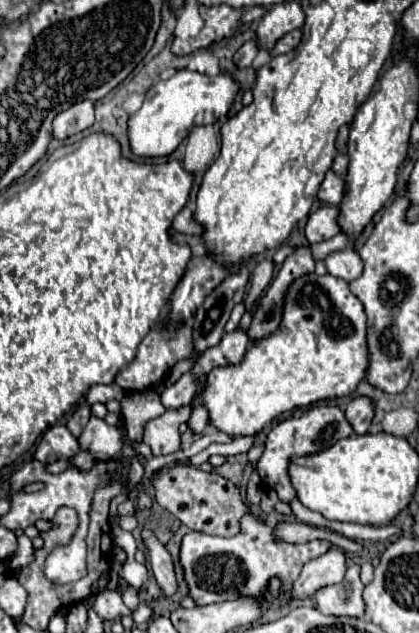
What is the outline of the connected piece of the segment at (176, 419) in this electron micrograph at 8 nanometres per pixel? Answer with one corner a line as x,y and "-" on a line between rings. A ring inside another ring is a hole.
179,408
179,410
167,410
163,416
153,418
145,426
143,442
151,448
151,452
157,454
173,454
181,448
179,440
179,426
187,422
191,416
191,408

